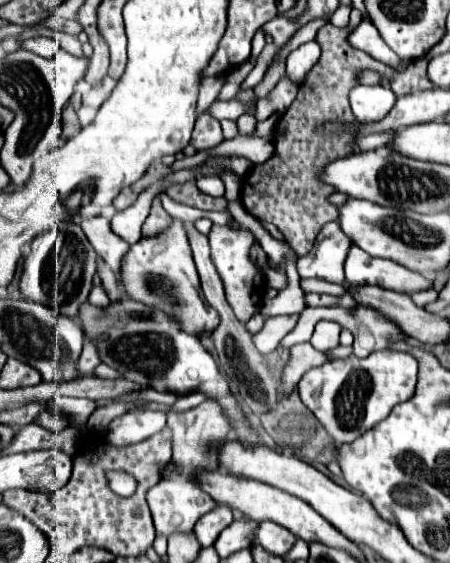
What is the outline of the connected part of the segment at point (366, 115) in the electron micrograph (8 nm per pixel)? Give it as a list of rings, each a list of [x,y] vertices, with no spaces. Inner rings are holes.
[[[359,85],[351,91],[351,109],[359,123],[379,123],[395,105],[391,89],[377,89],[371,85]]]

